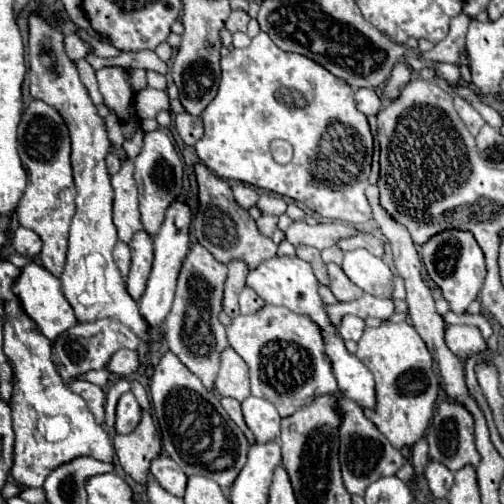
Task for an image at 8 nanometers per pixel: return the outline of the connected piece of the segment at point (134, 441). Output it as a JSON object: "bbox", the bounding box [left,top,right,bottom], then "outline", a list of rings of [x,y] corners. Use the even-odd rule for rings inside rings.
{"bbox":[114,411,162,483],"outline":[[[142,411],[138,427],[130,435],[116,435],[114,449],[122,469],[136,481],[144,483],[150,473],[150,461],[162,449],[162,441],[156,433],[154,419],[148,411]]]}

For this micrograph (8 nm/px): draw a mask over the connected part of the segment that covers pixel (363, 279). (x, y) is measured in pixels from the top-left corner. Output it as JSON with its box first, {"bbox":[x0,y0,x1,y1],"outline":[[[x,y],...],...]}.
{"bbox":[342,249,392,297],"outline":[[[366,249],[346,251],[342,261],[342,271],[364,293],[376,297],[392,295],[392,269],[380,257],[372,255]]]}

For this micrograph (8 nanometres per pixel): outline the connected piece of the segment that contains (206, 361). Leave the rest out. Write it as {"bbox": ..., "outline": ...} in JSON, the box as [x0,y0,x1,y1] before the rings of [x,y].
{"bbox":[164,243,228,389],"outline":[[[194,243],[180,267],[174,303],[164,319],[168,349],[202,381],[206,389],[212,389],[214,385],[220,365],[220,349],[228,347],[226,327],[218,321],[218,313],[222,311],[222,289],[226,273],[226,265],[220,265],[208,253],[208,249],[204,249],[200,243]]]}

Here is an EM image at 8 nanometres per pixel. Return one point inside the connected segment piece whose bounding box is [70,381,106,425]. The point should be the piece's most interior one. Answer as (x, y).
(92, 394)

